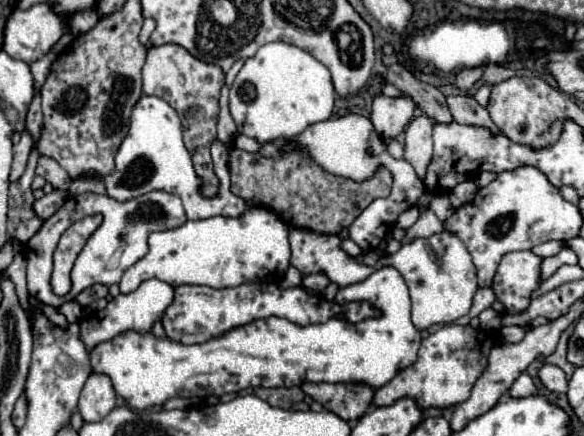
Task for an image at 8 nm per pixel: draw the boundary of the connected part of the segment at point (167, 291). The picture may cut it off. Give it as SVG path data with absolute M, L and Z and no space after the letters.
M144 280L134 292L130 294L118 294L114 300L108 302L108 306L92 316L82 318L80 324L80 340L84 342L86 350L92 352L94 346L98 346L100 342L108 342L112 338L116 338L116 334L122 334L126 330L136 330L138 334L146 334L152 330L154 322L162 320L164 310L172 304L174 298L174 288L162 280Z

